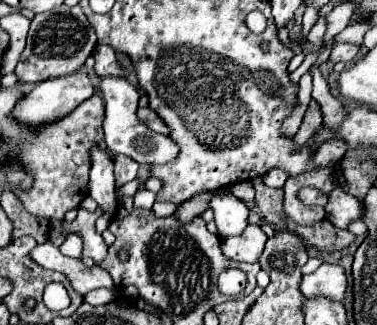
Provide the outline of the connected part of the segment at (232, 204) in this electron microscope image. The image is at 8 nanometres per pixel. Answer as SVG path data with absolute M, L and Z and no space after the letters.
M217 196L209 208L215 212L215 224L221 238L239 236L249 224L249 208L235 196Z

